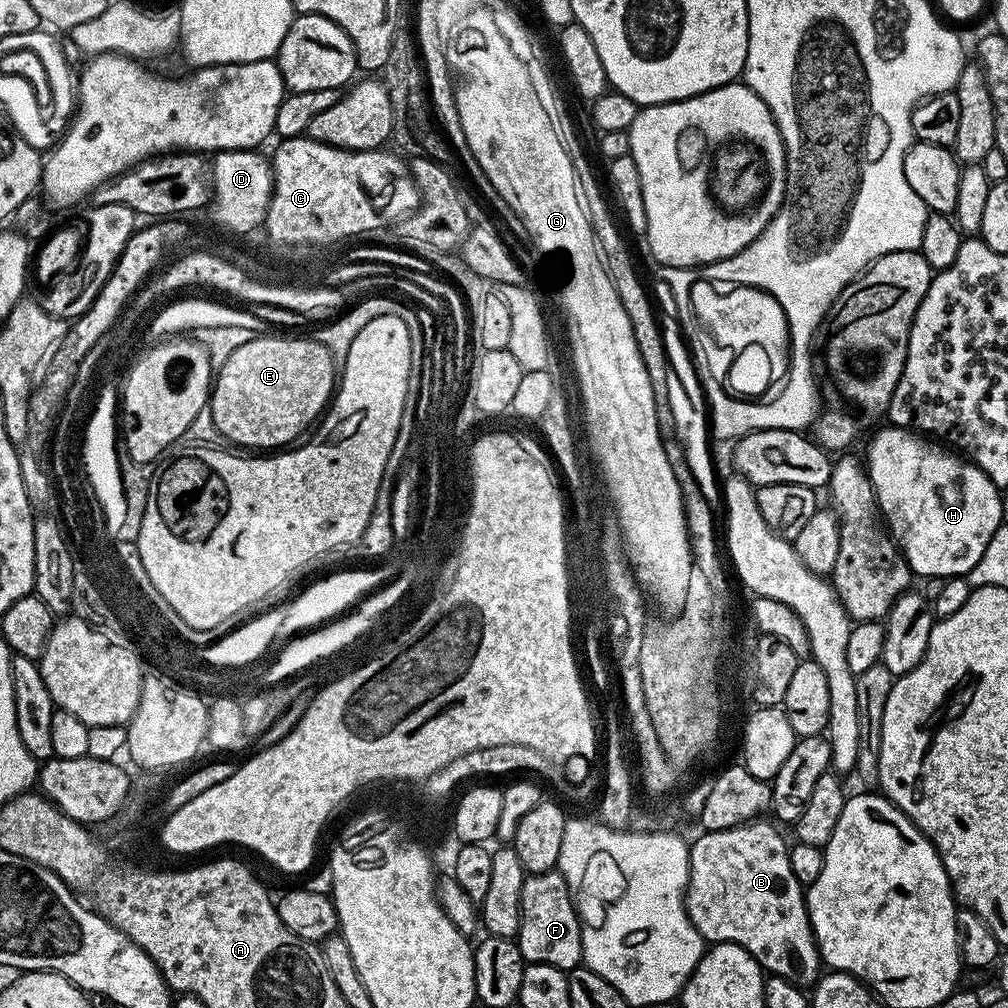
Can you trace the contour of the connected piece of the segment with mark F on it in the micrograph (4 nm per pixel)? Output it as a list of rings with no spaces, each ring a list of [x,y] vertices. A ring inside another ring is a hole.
[[[558,870],[550,872],[533,872],[525,875],[520,903],[520,935],[518,937],[520,952],[529,964],[545,964],[555,968],[571,970],[581,963],[584,951],[580,937],[580,915],[576,913],[576,904],[570,894],[566,878]]]

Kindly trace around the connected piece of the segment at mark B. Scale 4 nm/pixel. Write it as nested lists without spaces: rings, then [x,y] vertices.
[[[768,818],[749,820],[746,824],[717,832],[704,832],[696,841],[691,841],[686,889],[688,916],[705,941],[742,946],[765,973],[781,976],[808,990],[822,975],[822,961],[808,917],[806,888],[794,878],[794,870],[790,870],[789,841],[784,841],[781,829],[771,819],[764,819]]]

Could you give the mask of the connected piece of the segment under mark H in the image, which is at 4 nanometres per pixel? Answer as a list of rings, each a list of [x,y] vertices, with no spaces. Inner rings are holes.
[[[884,426],[884,429],[882,428],[883,427],[871,433],[871,436],[873,436],[872,441],[868,444],[868,460],[866,456],[866,467],[868,469],[868,477],[872,483],[872,489],[876,492],[876,503],[879,507],[881,517],[886,521],[886,527],[892,539],[896,541],[900,551],[904,554],[905,560],[907,560],[909,566],[912,567],[912,571],[917,577],[967,577],[970,569],[974,566],[978,566],[982,554],[986,554],[986,546],[990,546],[990,538],[994,538],[994,534],[1005,523],[1004,504],[1000,501],[1000,496],[1002,496],[1001,489],[997,488],[994,482],[990,482],[988,475],[985,474],[979,466],[972,463],[971,460],[965,458],[963,455],[957,454],[955,451],[945,450],[939,443],[930,442],[929,437],[906,428],[893,428],[891,426]]]

